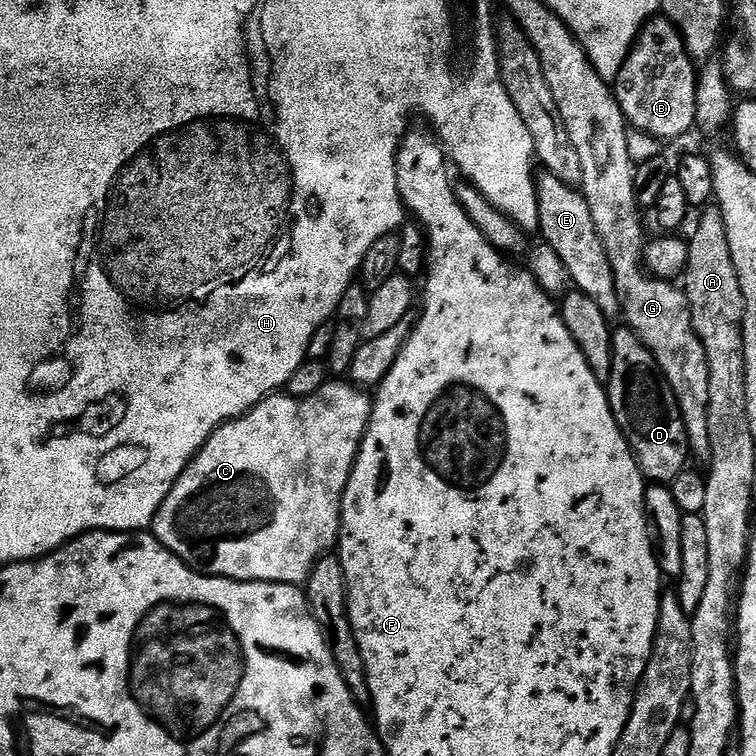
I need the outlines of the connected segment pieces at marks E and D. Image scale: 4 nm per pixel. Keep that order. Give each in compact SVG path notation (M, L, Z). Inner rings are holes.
M540 174L536 178L536 193L540 219L539 235L544 235L541 236L543 243L549 244L562 260L571 287L592 299L598 310L602 310L602 314L609 318L619 317L620 299L610 258L606 258L602 238L598 238L598 226L594 226L594 214L590 214L590 206L583 191L571 188L566 182L549 174Z
M627 326L617 327L612 333L612 369L606 391L614 418L636 456L636 464L645 481L671 485L690 460L686 426L672 387L651 350Z

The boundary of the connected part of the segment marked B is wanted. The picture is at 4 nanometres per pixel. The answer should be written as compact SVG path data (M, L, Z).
M656 14L637 34L636 43L629 50L622 70L618 70L614 91L624 119L635 131L667 142L697 127L697 83L698 68L686 50L682 34L663 14Z

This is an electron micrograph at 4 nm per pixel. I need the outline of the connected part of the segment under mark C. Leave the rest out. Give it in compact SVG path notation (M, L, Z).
M329 382L322 386L322 390L318 390L318 394L310 394L306 398L287 394L265 396L264 400L254 405L249 412L242 414L237 420L226 421L223 426L214 430L214 434L210 434L210 438L200 447L195 458L186 466L186 470L182 470L170 494L166 494L166 502L162 502L154 521L154 535L197 572L224 576L228 580L261 580L267 584L303 585L317 560L331 549L328 548L331 544L333 547L337 543L340 535L342 498L356 455L360 453L360 443L364 441L372 417L373 403L373 397L365 389L358 388L351 382Z

